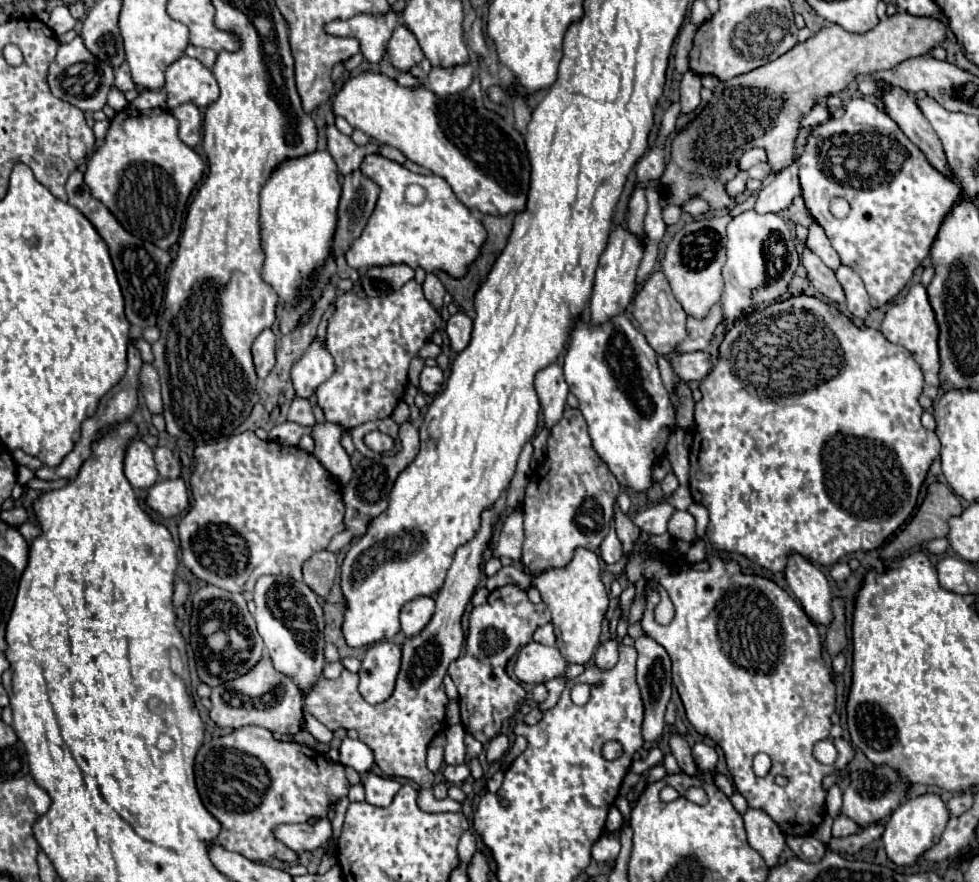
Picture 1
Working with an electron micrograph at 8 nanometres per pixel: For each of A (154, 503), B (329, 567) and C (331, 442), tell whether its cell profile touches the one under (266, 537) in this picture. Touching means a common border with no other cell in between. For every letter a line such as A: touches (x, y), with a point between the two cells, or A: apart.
A: touches (190, 501)
B: touches (307, 559)
C: touches (326, 470)

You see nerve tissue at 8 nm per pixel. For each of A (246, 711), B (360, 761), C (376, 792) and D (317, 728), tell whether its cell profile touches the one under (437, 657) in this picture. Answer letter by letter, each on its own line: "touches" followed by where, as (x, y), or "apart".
A: touches (302, 705)
B: touches (371, 750)
C: touches (386, 775)
D: touches (319, 721)

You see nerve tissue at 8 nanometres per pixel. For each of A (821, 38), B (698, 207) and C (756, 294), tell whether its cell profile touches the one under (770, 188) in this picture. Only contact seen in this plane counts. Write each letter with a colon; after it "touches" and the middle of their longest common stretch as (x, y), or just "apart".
A: touches (785, 167)
B: apart
C: touches (766, 212)

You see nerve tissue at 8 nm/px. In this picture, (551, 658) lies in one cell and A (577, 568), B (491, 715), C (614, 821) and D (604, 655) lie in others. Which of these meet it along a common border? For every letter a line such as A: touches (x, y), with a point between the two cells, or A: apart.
A: touches (561, 654)
B: touches (522, 646)
C: apart
D: apart

